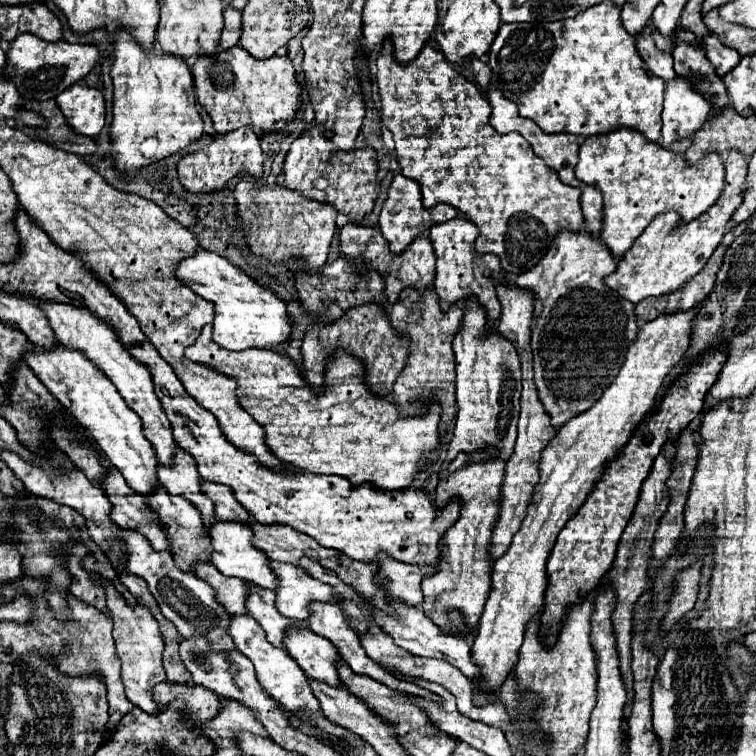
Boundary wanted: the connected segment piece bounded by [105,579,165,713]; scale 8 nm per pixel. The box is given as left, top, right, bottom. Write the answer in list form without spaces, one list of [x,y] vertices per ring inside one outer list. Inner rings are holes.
[[[105,579],[105,585],[107,585],[109,615],[115,623],[113,639],[117,645],[117,655],[121,657],[121,663],[123,663],[121,679],[125,683],[127,699],[135,707],[141,707],[147,713],[159,713],[159,705],[153,699],[153,685],[165,679],[165,669],[163,669],[165,643],[163,643],[163,635],[159,631],[159,623],[155,621],[155,617],[151,617],[151,613],[143,605],[137,605],[135,609],[131,609],[127,605],[127,601],[123,599],[123,595],[107,579]]]

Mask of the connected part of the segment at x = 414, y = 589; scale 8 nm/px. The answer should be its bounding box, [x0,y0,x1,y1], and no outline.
[379,553,423,607]

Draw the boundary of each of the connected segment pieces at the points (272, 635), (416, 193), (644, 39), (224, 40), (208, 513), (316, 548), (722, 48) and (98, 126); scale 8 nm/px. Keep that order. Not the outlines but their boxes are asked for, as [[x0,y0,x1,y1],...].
[[247,587,309,649],[379,173,457,253],[637,23,677,81],[219,5,241,49],[157,449,215,529],[249,521,341,565],[703,35,739,77],[57,83,105,137]]

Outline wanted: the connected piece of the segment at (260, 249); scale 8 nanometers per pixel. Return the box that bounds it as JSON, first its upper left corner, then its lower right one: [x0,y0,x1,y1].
[233,181,337,269]

